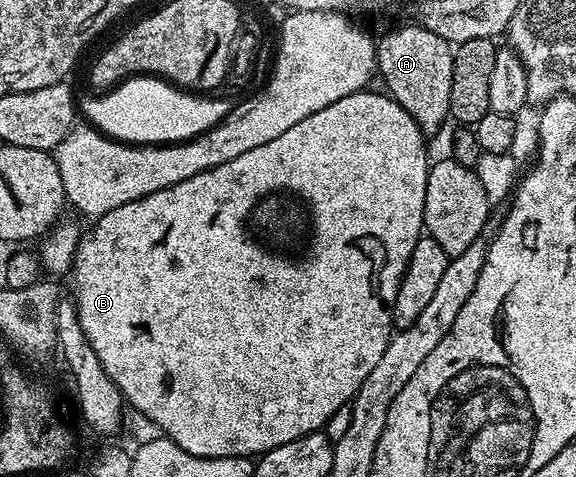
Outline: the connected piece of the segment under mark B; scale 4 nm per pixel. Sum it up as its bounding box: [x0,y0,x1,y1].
[72,90,428,458]

